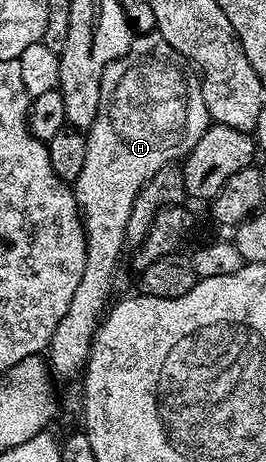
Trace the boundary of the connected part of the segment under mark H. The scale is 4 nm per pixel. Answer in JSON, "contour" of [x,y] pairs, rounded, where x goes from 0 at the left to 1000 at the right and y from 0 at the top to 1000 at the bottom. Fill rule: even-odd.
{"contour":[[[575,67],[500,78],[470,115],[383,154],[368,240],[353,249],[353,266],[323,284],[323,353],[308,359],[308,379],[293,379],[278,396],[286,435],[316,474],[323,578],[308,587],[308,613],[293,613],[293,630],[278,630],[278,647],[263,647],[263,665],[233,699],[218,699],[173,758],[173,779],[214,818],[271,816],[286,805],[289,814],[327,792],[346,727],[414,660],[406,641],[421,634],[421,604],[451,569],[451,537],[474,530],[474,474],[489,474],[489,448],[504,448],[519,413],[534,413],[541,398],[598,366],[703,340],[729,310],[744,310],[782,281],[789,255],[767,208],[748,188],[692,193],[692,147],[699,141],[677,117],[624,93],[624,84],[609,84],[602,71]]]}

